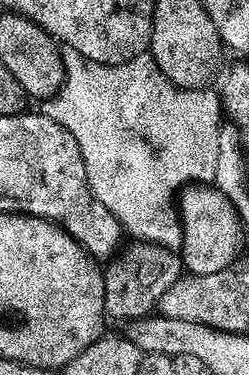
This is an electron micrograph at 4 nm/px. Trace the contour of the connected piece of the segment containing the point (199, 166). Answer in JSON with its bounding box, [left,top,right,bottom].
[41,45,221,251]

